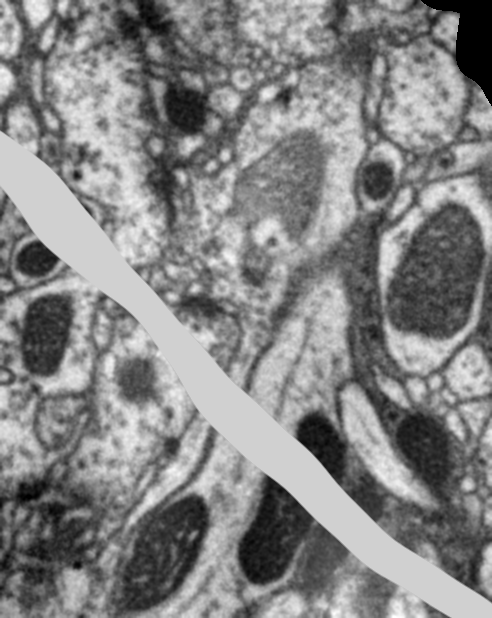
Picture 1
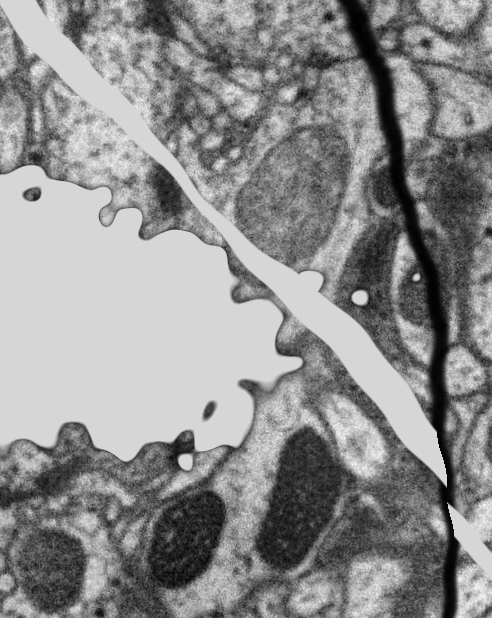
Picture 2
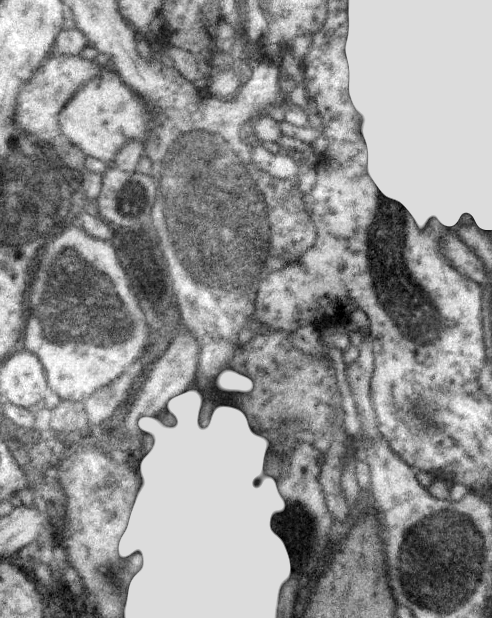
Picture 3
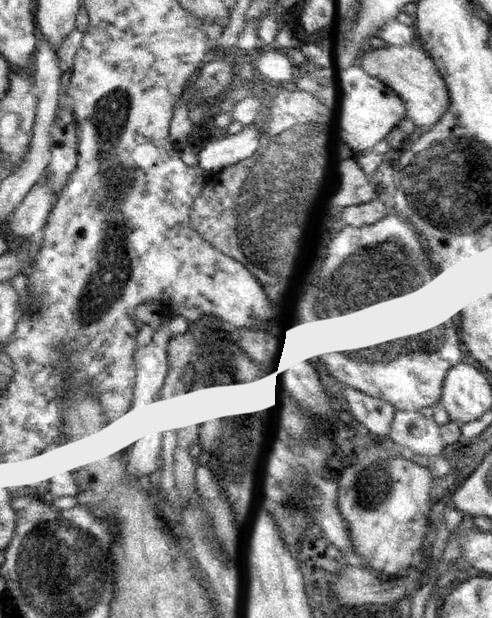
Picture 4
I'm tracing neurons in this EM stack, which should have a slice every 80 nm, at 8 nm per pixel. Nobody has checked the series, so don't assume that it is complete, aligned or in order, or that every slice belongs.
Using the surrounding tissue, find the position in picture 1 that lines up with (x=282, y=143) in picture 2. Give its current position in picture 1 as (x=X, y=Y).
(x=269, y=140)

